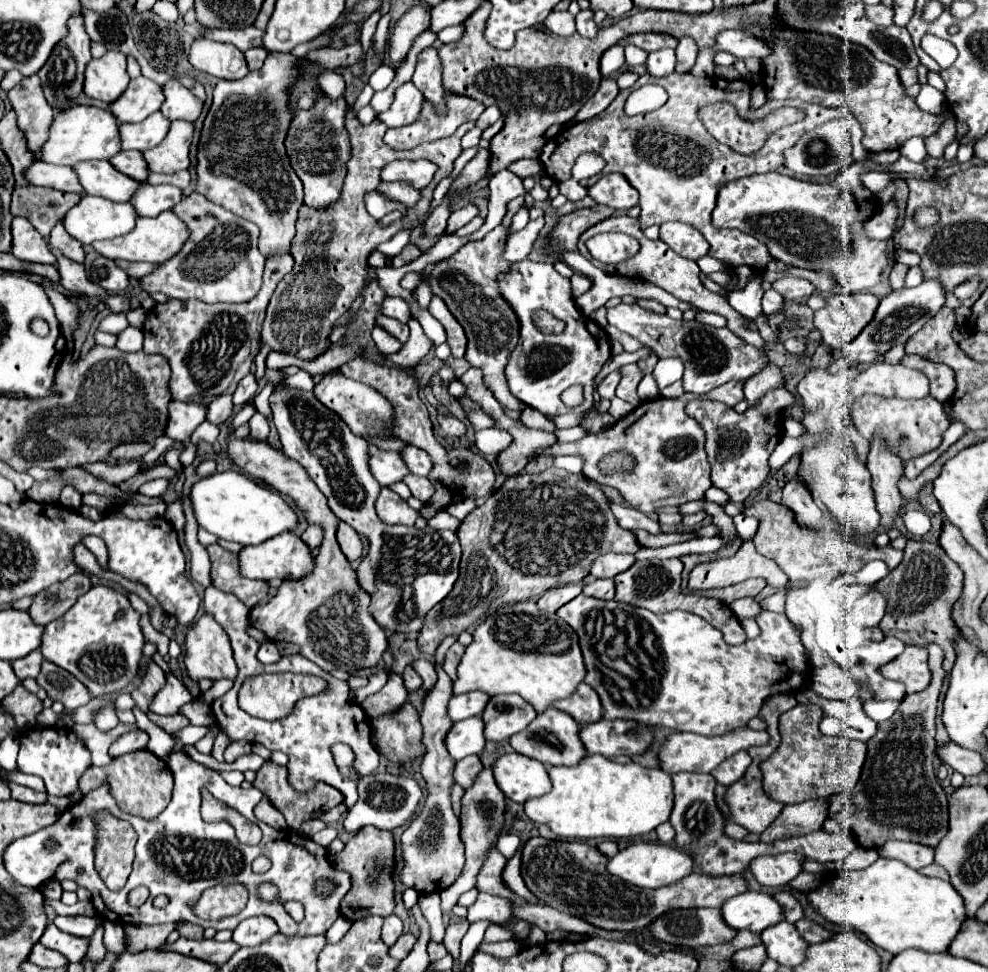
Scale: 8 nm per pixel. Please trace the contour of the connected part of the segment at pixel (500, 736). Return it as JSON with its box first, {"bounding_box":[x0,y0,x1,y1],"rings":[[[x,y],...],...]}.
{"bounding_box":[481,694,535,740],"rings":[[[517,694],[491,696],[485,712],[481,714],[485,724],[485,740],[507,740],[513,734],[525,730],[535,716],[535,708]]]}

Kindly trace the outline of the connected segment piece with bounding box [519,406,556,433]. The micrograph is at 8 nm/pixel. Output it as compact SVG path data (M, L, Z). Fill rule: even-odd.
M526 406L521 412L519 421L527 427L542 429L551 433L556 430L555 425L539 411Z

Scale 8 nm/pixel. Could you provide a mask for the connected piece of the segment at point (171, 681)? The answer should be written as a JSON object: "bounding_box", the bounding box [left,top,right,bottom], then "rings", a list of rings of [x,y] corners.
{"bounding_box":[149,672,191,714],"rings":[[[169,672],[165,686],[157,692],[157,696],[153,696],[149,710],[155,714],[177,714],[177,710],[189,700],[191,692],[187,690],[187,686],[179,680],[175,672]]]}

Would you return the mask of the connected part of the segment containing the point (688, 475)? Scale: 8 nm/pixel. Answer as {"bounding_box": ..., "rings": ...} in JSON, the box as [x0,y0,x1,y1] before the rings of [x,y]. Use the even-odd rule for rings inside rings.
{"bounding_box":[537,393,711,514],"rings":[[[685,393],[679,398],[659,396],[657,400],[643,402],[629,416],[619,420],[609,430],[601,430],[597,434],[587,434],[585,438],[569,444],[555,442],[549,448],[541,448],[537,456],[565,456],[579,454],[585,458],[583,474],[601,484],[611,486],[623,494],[623,498],[643,514],[655,514],[661,506],[677,506],[689,500],[701,500],[705,490],[711,488],[709,478],[709,462],[705,454],[705,434],[697,422],[687,416],[685,406],[695,400],[695,394]],[[615,450],[625,450],[633,458],[633,470],[603,474],[599,470],[599,462]],[[659,502],[659,504],[655,504]]]}

